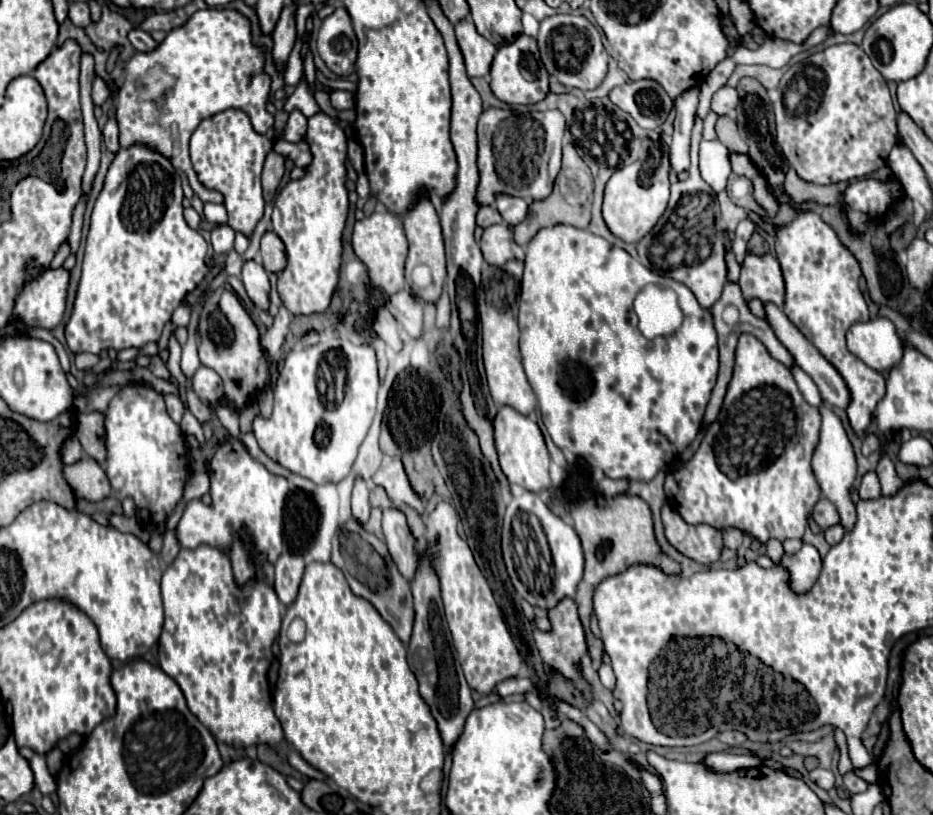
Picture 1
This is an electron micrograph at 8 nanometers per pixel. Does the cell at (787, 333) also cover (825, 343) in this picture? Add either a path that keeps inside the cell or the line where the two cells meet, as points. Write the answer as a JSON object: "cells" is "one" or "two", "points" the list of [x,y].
{"cells":"two","points":[[783,309],[787,318],[795,324],[801,331],[801,334],[835,366],[839,374],[845,379],[851,393],[851,403],[846,409]]}

